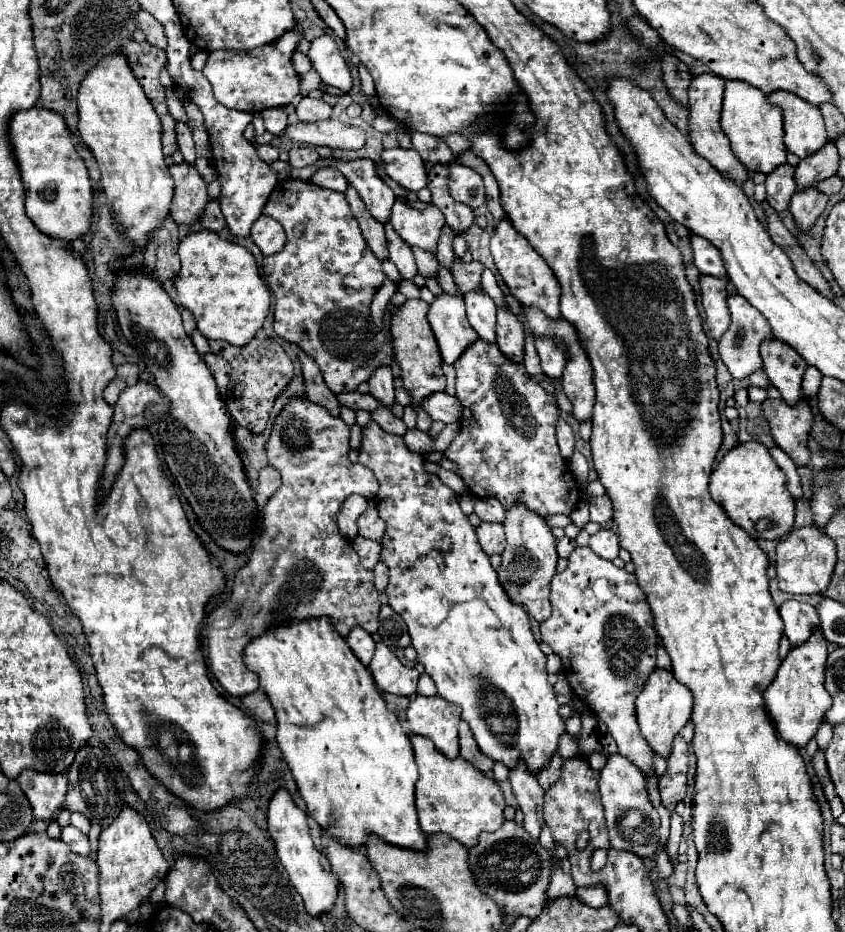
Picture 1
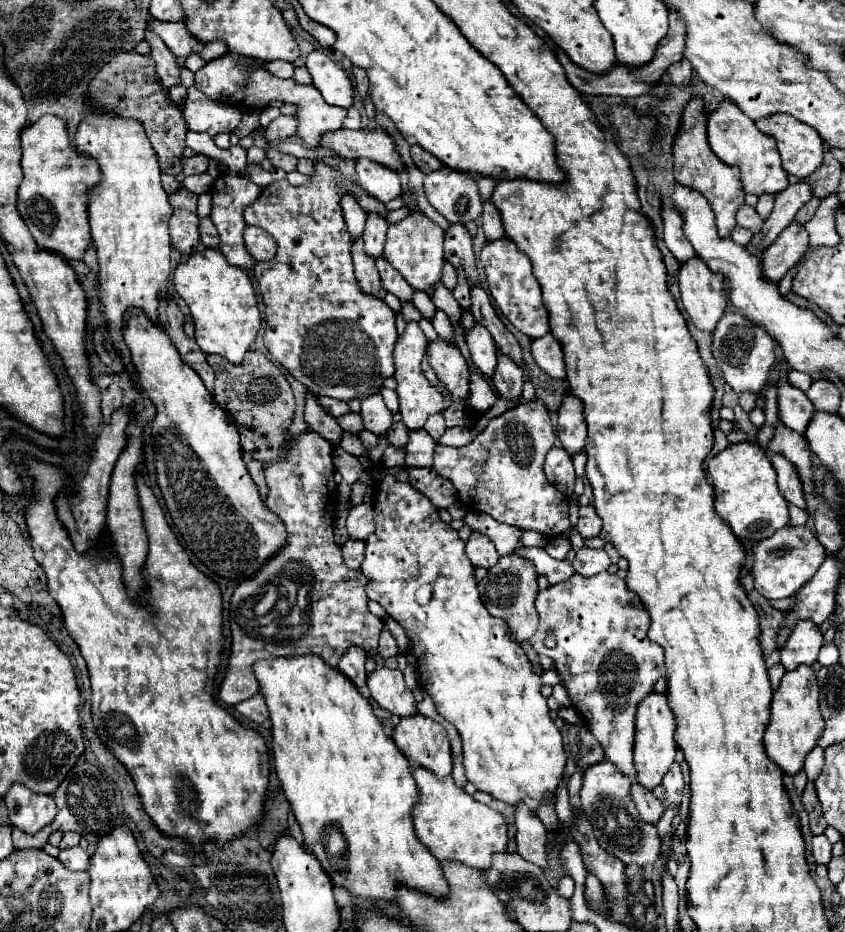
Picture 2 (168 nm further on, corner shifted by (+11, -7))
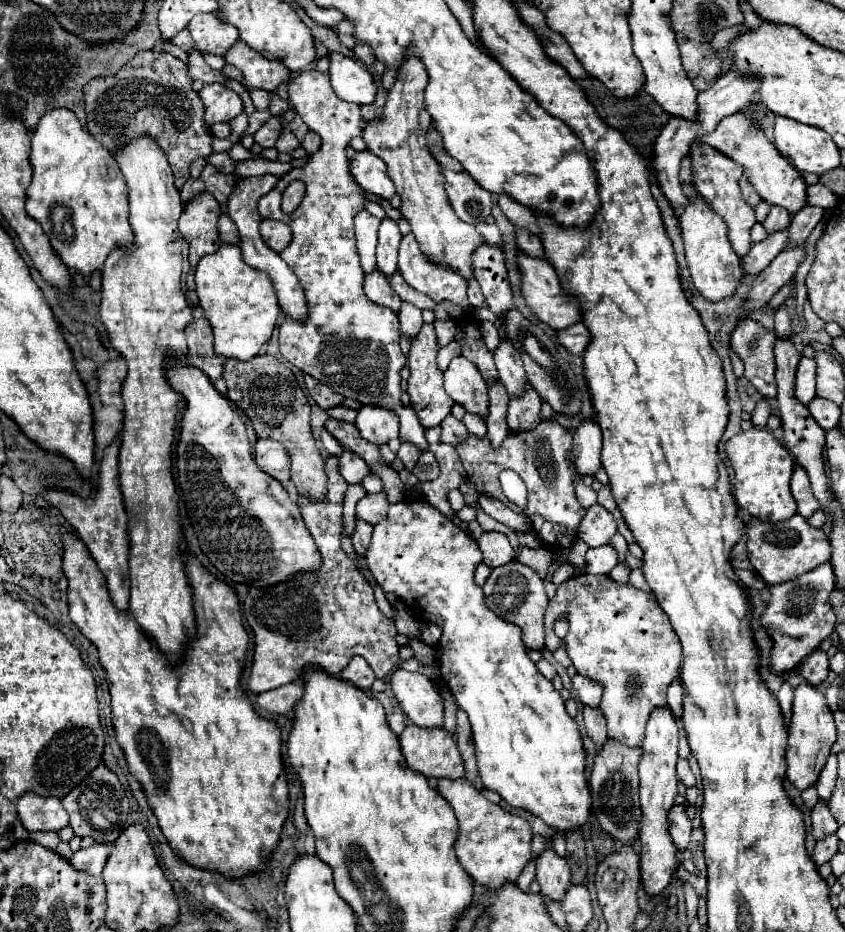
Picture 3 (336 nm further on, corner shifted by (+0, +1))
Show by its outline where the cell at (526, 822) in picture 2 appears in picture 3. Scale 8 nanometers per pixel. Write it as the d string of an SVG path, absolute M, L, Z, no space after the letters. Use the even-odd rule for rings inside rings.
M546 838L546 848L536 856L536 880L540 882L540 892L552 900L562 900L570 884L566 858L556 854L550 838Z

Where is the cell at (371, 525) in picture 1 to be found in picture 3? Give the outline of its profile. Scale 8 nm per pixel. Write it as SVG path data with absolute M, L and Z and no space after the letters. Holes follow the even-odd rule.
M378 492L378 494L366 494L358 506L356 506L356 516L368 524L378 524L380 520L386 518L388 512L388 500L386 500L386 492Z

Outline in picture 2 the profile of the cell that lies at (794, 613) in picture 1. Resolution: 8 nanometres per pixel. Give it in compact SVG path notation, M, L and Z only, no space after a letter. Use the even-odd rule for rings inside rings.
M799 622L797 628L793 628L789 642L781 650L781 664L785 670L795 670L801 664L815 664L817 654L823 646L823 636L819 632L819 626L811 622Z

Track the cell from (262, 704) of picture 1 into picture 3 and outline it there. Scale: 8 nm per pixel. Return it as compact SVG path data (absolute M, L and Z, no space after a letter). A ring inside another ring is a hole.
M290 682L280 688L258 694L258 706L268 712L274 712L274 714L286 714L294 708L294 704L300 696L302 696L302 684Z

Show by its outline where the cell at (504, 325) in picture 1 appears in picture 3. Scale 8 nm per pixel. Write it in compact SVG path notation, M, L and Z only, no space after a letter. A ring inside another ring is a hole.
M526 386L520 398L510 398L508 406L508 426L510 430L534 428L540 422L540 396L532 386Z

